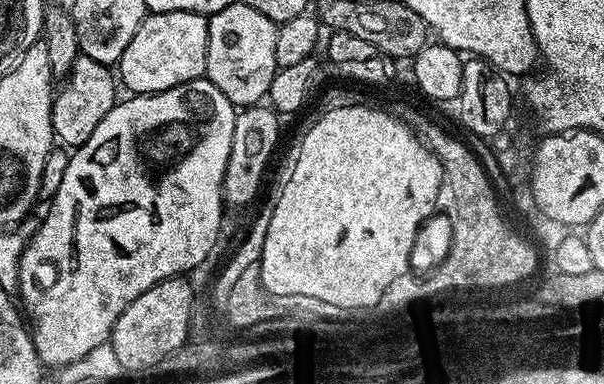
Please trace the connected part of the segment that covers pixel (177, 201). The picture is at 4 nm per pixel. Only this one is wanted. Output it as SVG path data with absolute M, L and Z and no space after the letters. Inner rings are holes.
M206 76L201 78L194 78L192 82L186 82L180 86L169 88L165 92L157 92L156 94L137 94L134 96L127 96L127 99L116 101L113 109L105 116L105 120L101 120L101 124L97 124L96 130L93 131L93 136L89 136L89 140L85 140L83 146L78 147L68 157L67 167L65 168L65 176L61 179L61 188L57 188L55 197L50 199L47 210L47 215L42 215L39 231L32 236L31 241L28 242L23 254L19 257L19 284L17 287L17 298L21 303L22 309L25 311L26 317L29 319L29 326L31 338L35 342L35 347L39 353L39 358L42 360L44 367L58 368L61 366L68 366L77 360L81 360L89 352L93 352L98 346L104 345L111 337L111 329L117 324L117 320L121 316L121 312L125 312L125 308L129 308L129 304L133 304L133 300L137 300L137 296L141 296L141 292L149 292L149 288L153 288L159 282L164 282L167 278L178 278L186 275L186 270L191 270L194 266L199 266L211 254L211 249L215 246L215 241L219 238L219 229L223 226L223 210L225 211L225 203L223 200L223 177L225 176L225 168L229 160L229 148L233 148L233 128L235 127L235 115L237 113L236 107L231 105L231 101L217 89Z

